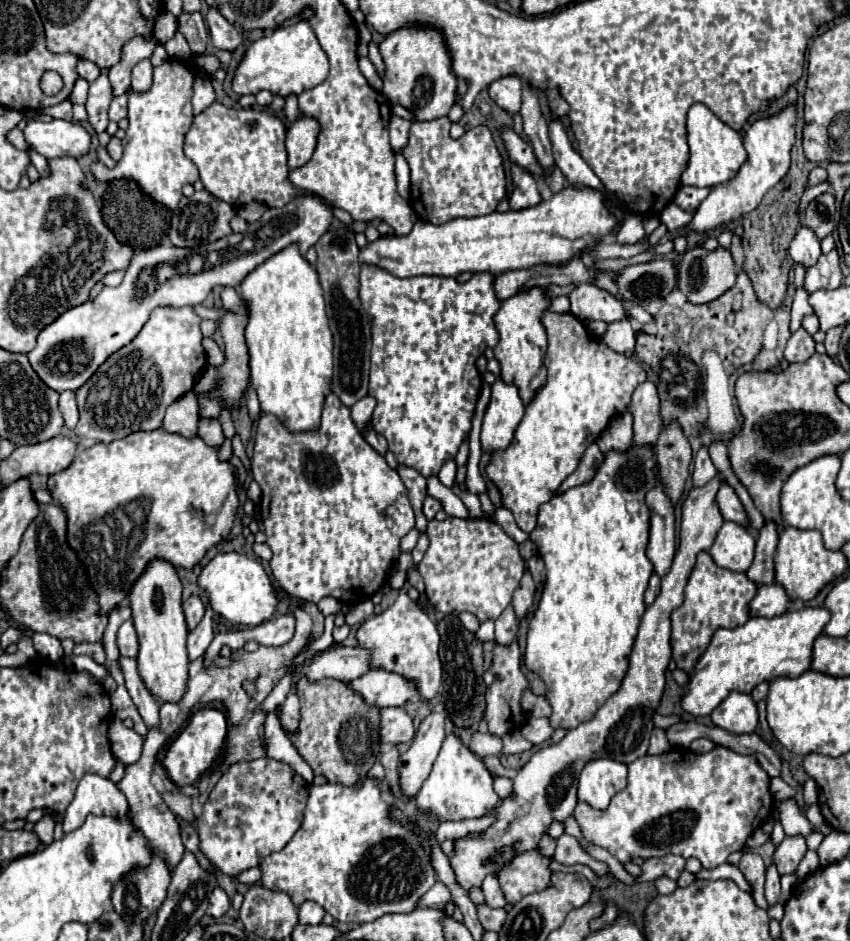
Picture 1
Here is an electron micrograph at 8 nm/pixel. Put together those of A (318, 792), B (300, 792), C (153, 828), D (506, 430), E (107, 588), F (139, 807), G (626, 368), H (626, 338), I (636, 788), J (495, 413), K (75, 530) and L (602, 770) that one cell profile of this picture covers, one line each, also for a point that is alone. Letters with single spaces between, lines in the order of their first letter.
A
B
C F
D J
E K
G
H
I
L

